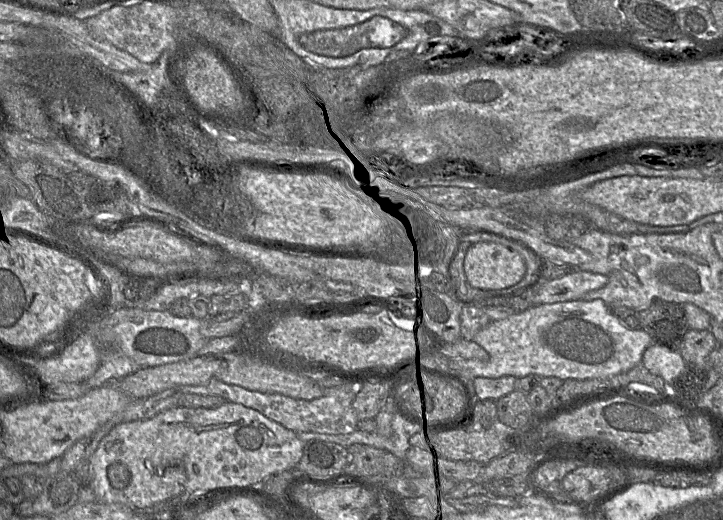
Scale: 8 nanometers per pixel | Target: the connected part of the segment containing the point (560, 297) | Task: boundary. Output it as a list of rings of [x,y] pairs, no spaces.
[[[575,269],[537,286],[533,305],[581,300],[588,291],[602,288],[607,282],[605,275]]]

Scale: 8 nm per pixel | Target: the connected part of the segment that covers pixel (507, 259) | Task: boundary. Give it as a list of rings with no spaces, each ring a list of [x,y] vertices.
[[[478,242],[470,246],[463,269],[470,286],[483,291],[511,287],[526,274],[526,265],[519,252],[497,242]]]

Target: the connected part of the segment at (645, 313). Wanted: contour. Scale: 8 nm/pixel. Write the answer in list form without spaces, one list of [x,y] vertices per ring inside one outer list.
[[[655,301],[650,307],[638,312],[640,329],[646,331],[653,343],[673,351],[679,351],[688,330],[681,305]]]

